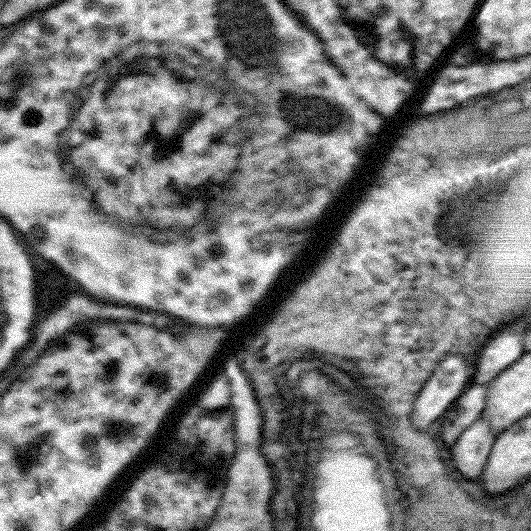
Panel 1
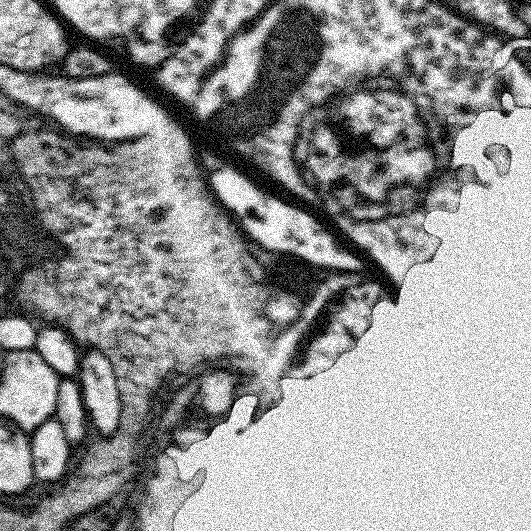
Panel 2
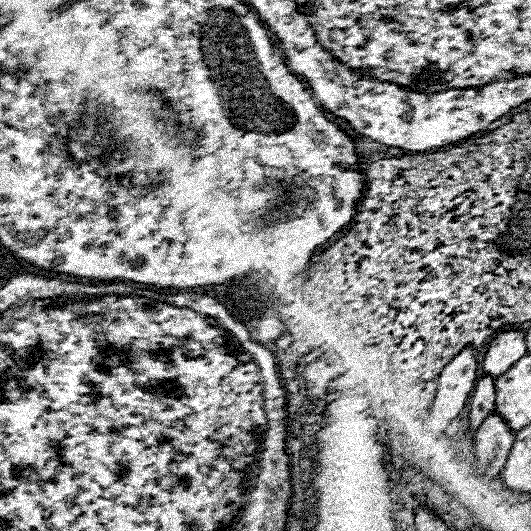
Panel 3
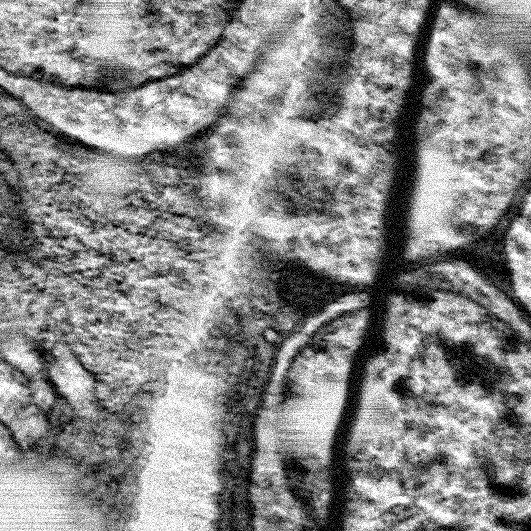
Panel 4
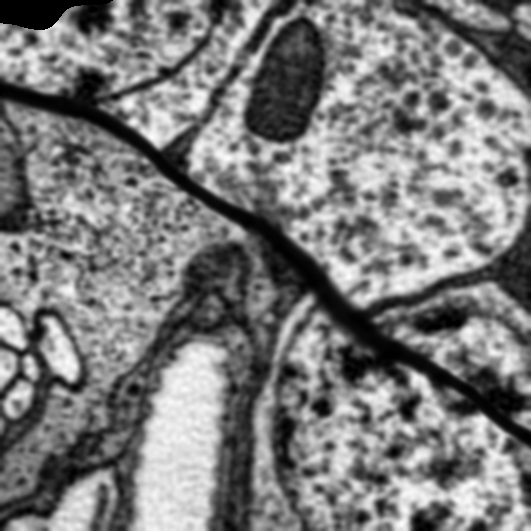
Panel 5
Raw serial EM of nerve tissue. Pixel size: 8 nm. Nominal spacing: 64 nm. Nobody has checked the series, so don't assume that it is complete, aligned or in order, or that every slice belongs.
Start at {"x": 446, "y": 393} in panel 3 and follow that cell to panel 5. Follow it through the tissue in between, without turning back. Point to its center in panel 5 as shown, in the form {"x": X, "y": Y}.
{"x": 52, "y": 342}

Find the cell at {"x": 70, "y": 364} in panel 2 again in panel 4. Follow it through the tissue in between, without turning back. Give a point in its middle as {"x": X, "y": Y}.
{"x": 16, "y": 348}

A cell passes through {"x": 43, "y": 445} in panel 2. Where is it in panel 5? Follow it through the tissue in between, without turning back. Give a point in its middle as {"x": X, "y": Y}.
{"x": 18, "y": 400}

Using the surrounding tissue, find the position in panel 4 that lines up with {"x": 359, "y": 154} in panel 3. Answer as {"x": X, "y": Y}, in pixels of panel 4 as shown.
{"x": 189, "y": 158}

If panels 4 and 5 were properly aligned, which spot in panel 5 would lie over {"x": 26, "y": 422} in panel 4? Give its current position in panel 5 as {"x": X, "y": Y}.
{"x": 22, "y": 406}

